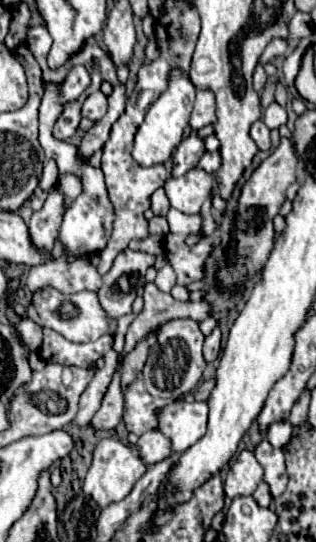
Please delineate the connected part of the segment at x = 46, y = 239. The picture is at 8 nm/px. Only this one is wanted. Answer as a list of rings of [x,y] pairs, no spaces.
[[[53,188],[45,200],[45,206],[39,212],[33,212],[31,222],[29,222],[29,234],[37,248],[41,250],[53,248],[65,208],[67,208],[65,196],[57,188]]]

